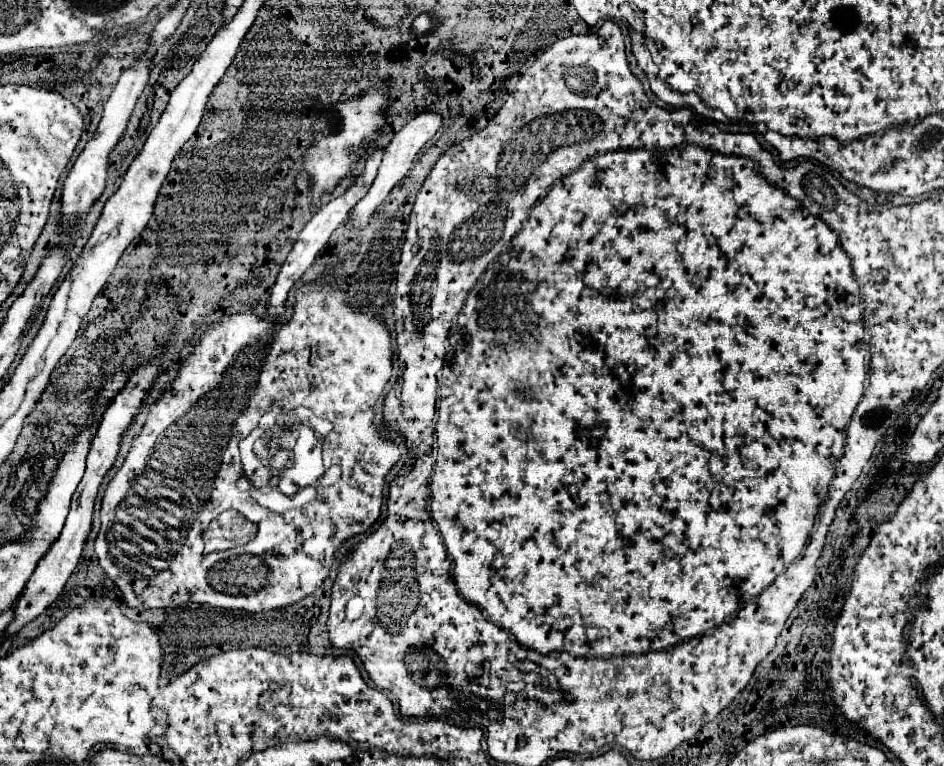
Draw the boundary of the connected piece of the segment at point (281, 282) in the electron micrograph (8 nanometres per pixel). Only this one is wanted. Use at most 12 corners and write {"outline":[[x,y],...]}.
{"outline":[[383,149],[343,195],[313,213],[281,267],[269,313],[281,315],[295,281],[311,267],[331,233],[365,197]]}

